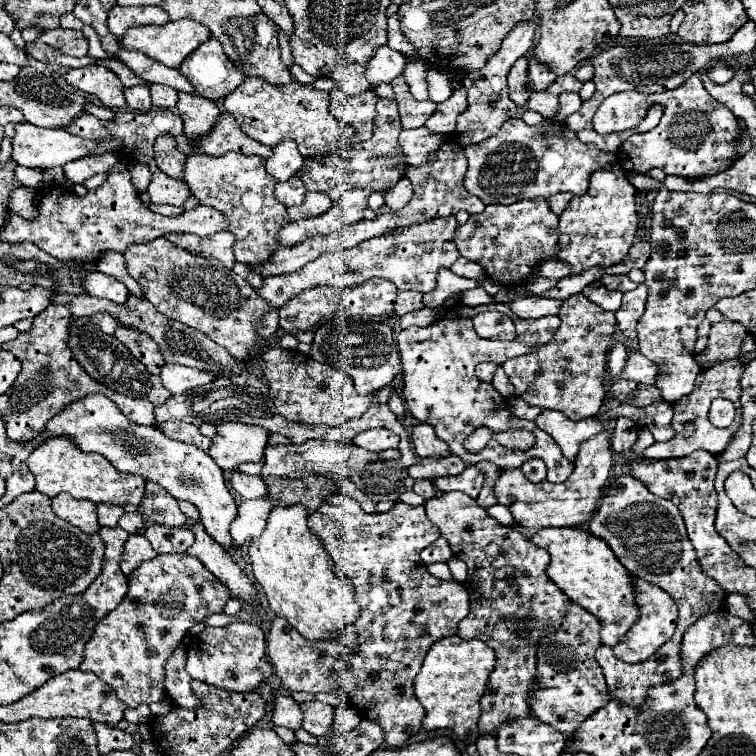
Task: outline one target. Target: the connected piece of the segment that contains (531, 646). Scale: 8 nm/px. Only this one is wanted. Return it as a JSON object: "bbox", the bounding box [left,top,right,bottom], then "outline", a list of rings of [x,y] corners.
{"bbox":[426,492,572,734],"outline":[[[448,492],[436,498],[430,498],[426,504],[426,516],[432,524],[440,528],[440,534],[448,540],[454,556],[466,562],[468,578],[464,580],[466,590],[470,592],[470,612],[458,624],[458,636],[464,640],[478,638],[486,642],[496,652],[496,668],[490,674],[490,684],[480,700],[482,714],[478,722],[480,734],[496,734],[498,728],[506,720],[514,720],[520,716],[530,716],[530,692],[534,692],[536,676],[536,652],[542,636],[556,632],[562,620],[566,618],[566,608],[572,604],[568,596],[546,576],[546,568],[550,564],[550,554],[544,548],[538,548],[524,534],[514,528],[506,528],[498,524],[492,516],[486,514],[482,506],[476,504],[474,498],[462,492]]]}

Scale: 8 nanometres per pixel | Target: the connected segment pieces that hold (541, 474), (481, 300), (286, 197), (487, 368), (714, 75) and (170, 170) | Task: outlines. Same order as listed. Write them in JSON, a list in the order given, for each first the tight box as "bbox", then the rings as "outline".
[{"bbox":[520,458,546,482],"outline":[[[532,458],[532,460],[524,462],[520,470],[522,470],[524,476],[530,478],[532,482],[542,482],[542,480],[546,478],[546,466],[544,466],[544,462],[538,460],[538,458]]]},{"bbox":[460,287,493,307],"outline":[[[478,287],[473,290],[464,291],[460,297],[460,301],[463,305],[474,307],[493,302],[493,297],[489,296],[481,287]]]},{"bbox":[274,176,306,206],"outline":[[[292,176],[290,180],[276,184],[274,196],[276,196],[276,200],[280,200],[286,206],[298,206],[304,202],[306,188],[304,188],[302,180],[298,180],[298,176]]]},{"bbox":[476,362,496,382],"outline":[[[482,362],[482,364],[478,364],[478,368],[476,368],[476,376],[478,376],[478,380],[482,380],[482,382],[492,382],[494,370],[496,370],[496,364],[492,364],[492,362]]]},{"bbox":[706,66,734,84],"outline":[[[716,66],[716,68],[710,68],[706,74],[708,74],[708,78],[712,78],[712,82],[724,84],[724,82],[732,80],[734,68],[730,68],[730,66]]]},{"bbox":[154,136,186,178],"outline":[[[160,136],[154,142],[154,156],[156,156],[156,166],[162,172],[174,178],[182,178],[182,166],[186,162],[186,156],[178,150],[174,136]]]}]

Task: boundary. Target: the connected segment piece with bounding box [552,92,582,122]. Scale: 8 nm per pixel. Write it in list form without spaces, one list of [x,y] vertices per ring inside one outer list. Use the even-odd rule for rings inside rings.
[[[564,92],[564,94],[558,96],[558,100],[560,100],[560,108],[558,108],[556,116],[552,118],[554,122],[564,122],[566,116],[574,114],[582,104],[582,100],[580,100],[580,96],[576,92]]]

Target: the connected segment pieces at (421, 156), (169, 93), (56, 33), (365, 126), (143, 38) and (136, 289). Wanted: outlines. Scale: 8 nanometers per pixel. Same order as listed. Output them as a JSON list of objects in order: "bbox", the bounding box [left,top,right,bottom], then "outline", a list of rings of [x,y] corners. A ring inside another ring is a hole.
[{"bbox":[398,126,454,168],"outline":[[[426,126],[418,130],[404,130],[398,136],[398,144],[406,156],[406,164],[414,168],[422,168],[430,154],[446,142],[454,142],[454,136],[434,136],[432,132],[426,132]]]},{"bbox":[150,84,178,110],"outline":[[[152,84],[150,86],[150,92],[152,92],[152,104],[156,108],[162,108],[162,110],[168,110],[168,108],[174,108],[176,106],[176,100],[178,100],[178,92],[170,86],[164,86],[164,84]]]},{"bbox":[40,28,88,58],"outline":[[[54,28],[52,32],[42,32],[40,40],[54,50],[60,50],[62,54],[82,58],[88,54],[88,38],[80,30],[66,30],[66,28]]]},{"bbox":[328,88,378,140],"outline":[[[334,88],[328,93],[328,112],[340,122],[350,124],[360,140],[368,140],[372,136],[372,124],[376,118],[376,100],[378,96],[374,90],[366,90],[358,96],[348,96],[340,88]]]},{"bbox":[120,20,210,68],"outline":[[[176,20],[164,26],[134,26],[122,36],[120,44],[126,50],[136,50],[136,52],[146,54],[152,60],[162,62],[168,68],[180,68],[182,60],[186,60],[186,56],[190,56],[190,52],[194,52],[208,38],[210,38],[210,30],[206,26],[192,22],[192,20]]]},{"bbox":[96,250,144,298],"outline":[[[108,250],[108,252],[98,260],[98,268],[96,268],[96,270],[100,270],[100,272],[104,272],[104,274],[110,274],[110,276],[118,278],[120,282],[124,282],[124,284],[128,286],[128,290],[130,290],[134,296],[144,298],[142,286],[128,274],[126,264],[124,264],[124,256],[122,256],[122,254]]]}]

